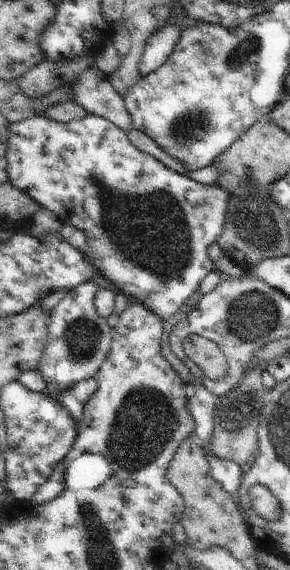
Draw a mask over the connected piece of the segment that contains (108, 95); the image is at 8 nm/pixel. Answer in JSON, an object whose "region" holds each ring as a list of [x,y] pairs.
{"region":[[[98,66],[88,67],[71,85],[73,99],[88,113],[114,123],[124,131],[133,130],[134,125],[123,98]]]}

